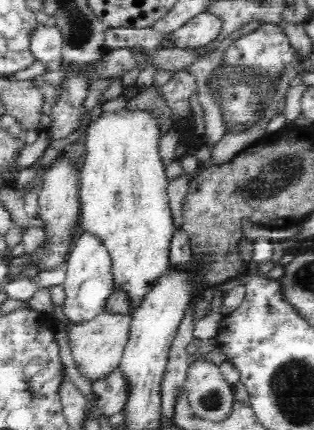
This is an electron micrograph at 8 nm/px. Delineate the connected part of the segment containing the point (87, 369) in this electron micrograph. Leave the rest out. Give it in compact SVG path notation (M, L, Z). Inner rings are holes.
M106 309L92 319L74 323L70 320L64 324L68 329L71 355L76 363L76 369L87 379L102 377L116 369L121 361L123 349L129 338L131 319L129 313L116 314Z

